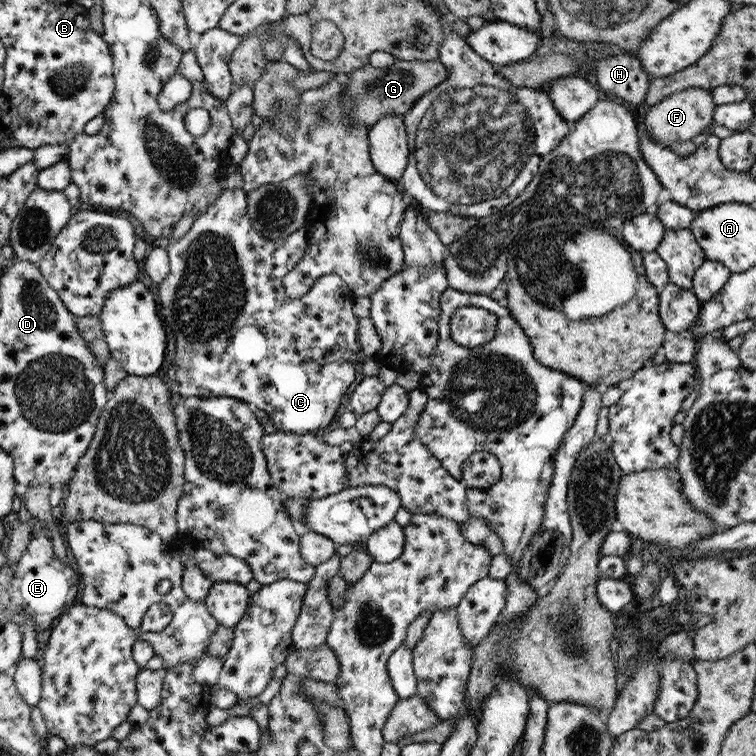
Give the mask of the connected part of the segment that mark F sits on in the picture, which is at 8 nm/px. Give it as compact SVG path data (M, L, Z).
M686 88L652 105L644 116L644 124L646 130L657 142L672 144L673 142L691 141L698 134L702 134L706 126L712 124L715 106L711 90Z

